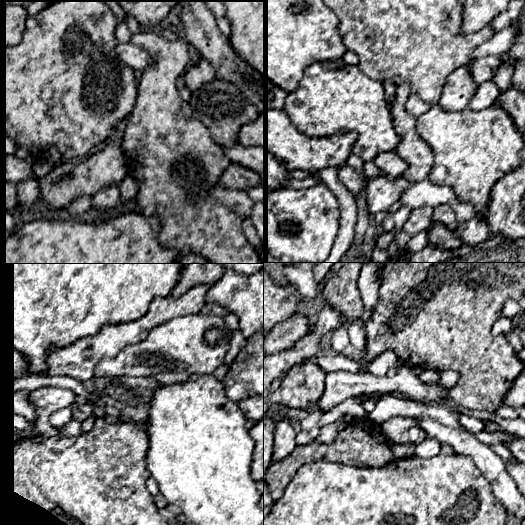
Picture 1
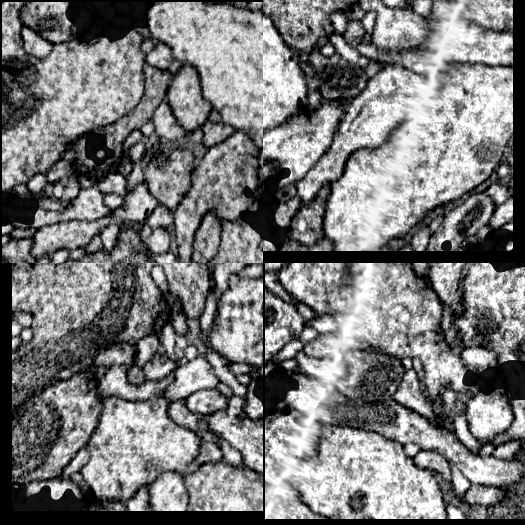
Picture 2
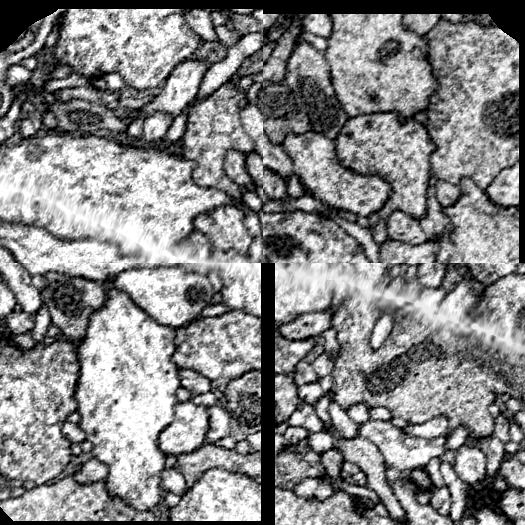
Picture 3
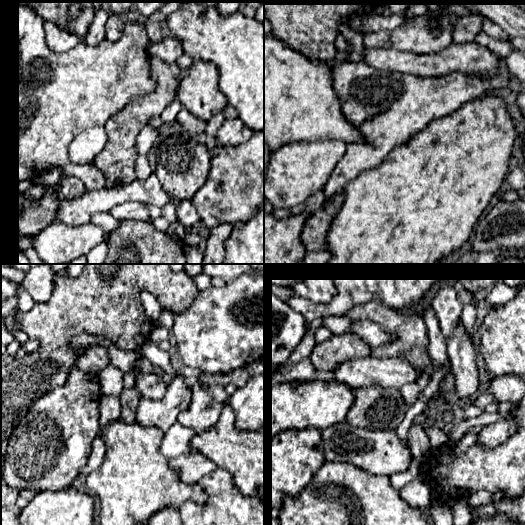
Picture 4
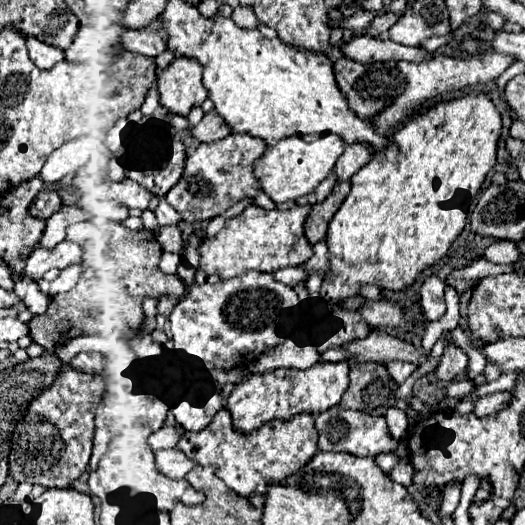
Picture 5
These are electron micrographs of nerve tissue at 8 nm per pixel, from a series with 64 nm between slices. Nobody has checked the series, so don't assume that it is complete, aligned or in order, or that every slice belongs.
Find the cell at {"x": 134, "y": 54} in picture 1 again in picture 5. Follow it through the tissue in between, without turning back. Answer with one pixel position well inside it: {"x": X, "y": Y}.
{"x": 511, "y": 355}

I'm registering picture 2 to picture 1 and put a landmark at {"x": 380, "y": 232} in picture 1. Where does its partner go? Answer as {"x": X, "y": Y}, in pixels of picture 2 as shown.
{"x": 189, "y": 339}

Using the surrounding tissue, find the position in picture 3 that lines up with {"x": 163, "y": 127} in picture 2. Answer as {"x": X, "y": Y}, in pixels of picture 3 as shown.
{"x": 223, "y": 428}

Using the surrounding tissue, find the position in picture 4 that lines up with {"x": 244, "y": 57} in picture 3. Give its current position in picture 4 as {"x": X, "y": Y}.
{"x": 442, "y": 406}

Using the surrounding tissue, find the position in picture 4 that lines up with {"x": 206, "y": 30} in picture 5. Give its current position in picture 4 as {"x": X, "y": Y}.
{"x": 223, "y": 34}

